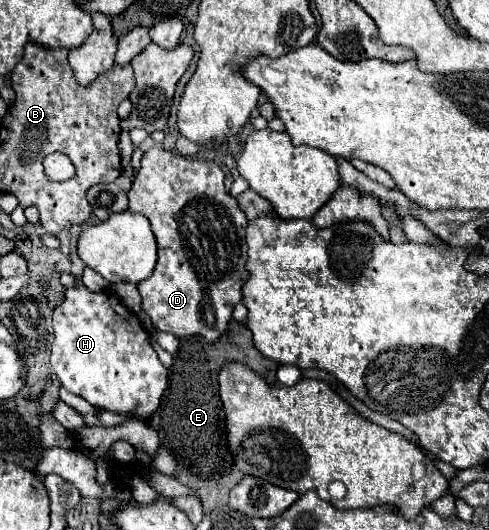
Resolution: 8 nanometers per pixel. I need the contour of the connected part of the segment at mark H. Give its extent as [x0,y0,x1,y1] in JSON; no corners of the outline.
[50,278,168,418]

